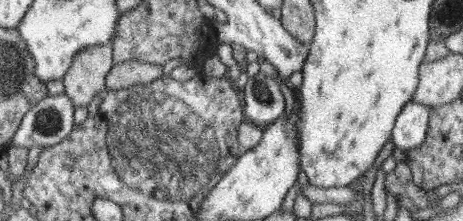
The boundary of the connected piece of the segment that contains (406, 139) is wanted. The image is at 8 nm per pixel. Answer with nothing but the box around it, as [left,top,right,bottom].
[392,102,430,152]

